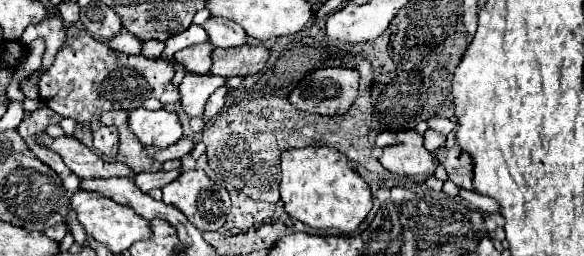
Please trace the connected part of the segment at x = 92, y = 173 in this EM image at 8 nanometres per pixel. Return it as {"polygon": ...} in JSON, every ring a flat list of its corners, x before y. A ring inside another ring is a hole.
{"polygon":[[46,133,40,137,40,143,56,151,64,163,70,167,72,173,76,173,80,179,106,179,106,177,128,177,134,181,134,171,122,163,108,163,94,151,90,151,86,145,82,145,74,137,60,137,52,139]]}

